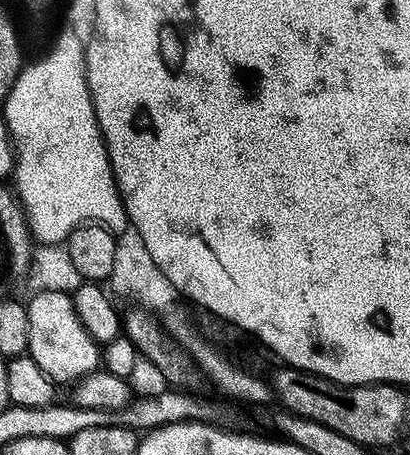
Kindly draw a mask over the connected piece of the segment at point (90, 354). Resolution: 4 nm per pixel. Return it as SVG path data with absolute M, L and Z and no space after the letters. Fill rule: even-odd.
M41 291L28 299L28 352L55 384L73 384L100 363L100 347L86 332L74 308L73 298L64 292Z

